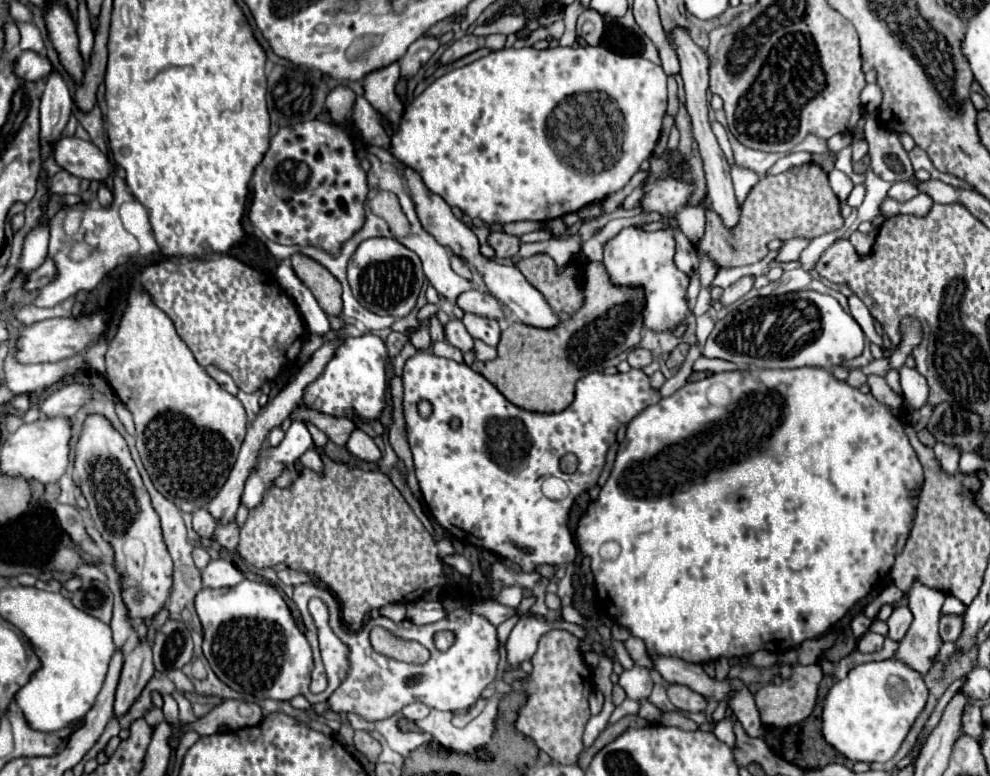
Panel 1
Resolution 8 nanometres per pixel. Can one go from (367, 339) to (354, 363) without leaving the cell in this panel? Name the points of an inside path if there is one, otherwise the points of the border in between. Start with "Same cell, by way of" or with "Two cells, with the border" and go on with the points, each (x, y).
Same cell, by way of (354, 362)

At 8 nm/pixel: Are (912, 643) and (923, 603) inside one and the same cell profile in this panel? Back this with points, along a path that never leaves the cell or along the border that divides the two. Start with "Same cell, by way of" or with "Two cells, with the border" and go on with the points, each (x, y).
Same cell, by way of (919, 622)

